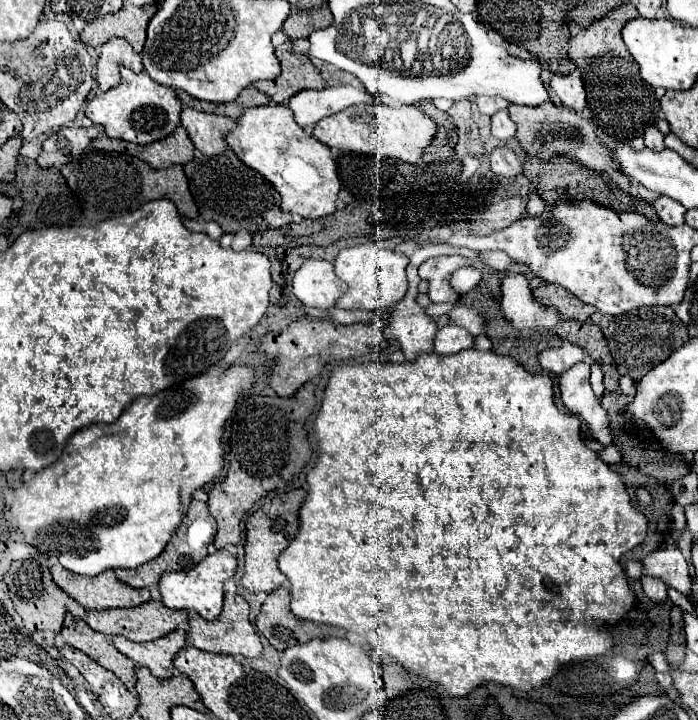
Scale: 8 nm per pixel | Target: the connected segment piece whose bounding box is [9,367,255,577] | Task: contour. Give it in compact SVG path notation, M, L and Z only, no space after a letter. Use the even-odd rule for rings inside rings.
M211 367L207 373L199 375L199 377L193 377L191 381L183 381L179 387L175 389L167 389L167 391L161 391L153 397L139 397L135 399L121 415L117 421L113 423L93 423L89 427L83 427L79 429L77 433L73 433L69 439L67 439L67 445L61 453L61 457L47 465L45 469L41 469L39 473L35 473L35 477L27 483L23 483L19 489L17 489L17 499L13 501L13 505L9 507L9 521L13 523L13 527L17 531L23 533L25 541L41 551L45 551L47 555L53 555L59 559L59 563L69 569L71 573L77 573L77 575L83 575L83 577L95 577L95 575L101 575L103 571L107 569L117 569L117 567L125 567L125 569L135 569L147 561L151 561L153 557L157 557L163 547L167 545L167 541L171 539L173 531L179 527L181 519L185 517L187 513L187 507L189 507L189 501L191 501L191 493L195 489L201 489L203 485L207 485L213 477L219 477L221 475L221 467L223 467L223 449L221 449L221 433L223 433L223 423L227 421L227 417L231 415L231 411L235 409L235 401L237 401L237 395L241 395L245 389L249 389L255 381L255 375L247 369L247 367L227 367L227 369L221 369L221 367Z

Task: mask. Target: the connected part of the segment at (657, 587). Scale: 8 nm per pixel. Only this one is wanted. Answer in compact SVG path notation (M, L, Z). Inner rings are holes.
M641 577L641 585L643 585L643 591L645 595L653 601L653 603L665 603L667 599L667 585L655 577Z

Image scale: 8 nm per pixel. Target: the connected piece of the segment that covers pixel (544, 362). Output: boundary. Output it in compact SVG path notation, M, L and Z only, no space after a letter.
M563 343L557 349L545 349L539 355L539 363L545 371L559 375L567 369L571 369L571 365L583 361L583 349L579 345L571 345L571 343Z

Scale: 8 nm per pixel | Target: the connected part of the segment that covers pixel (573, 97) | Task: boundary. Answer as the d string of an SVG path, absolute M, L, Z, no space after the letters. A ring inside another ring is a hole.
M573 71L567 75L553 75L549 85L557 93L563 107L581 111L587 105L587 95L585 95L585 87L579 71Z

